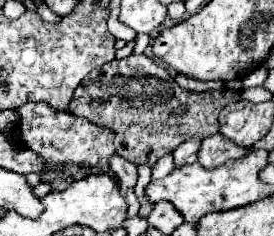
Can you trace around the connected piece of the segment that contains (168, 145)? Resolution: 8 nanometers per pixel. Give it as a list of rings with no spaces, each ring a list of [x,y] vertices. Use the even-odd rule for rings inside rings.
[[[130,55],[126,59],[114,59],[114,61],[106,63],[102,69],[94,69],[90,73],[90,77],[86,77],[86,81],[82,81],[82,85],[74,91],[70,111],[74,115],[86,117],[88,121],[92,121],[100,127],[112,129],[114,131],[114,147],[116,147],[118,155],[126,157],[128,161],[132,161],[136,165],[150,165],[152,167],[162,155],[172,153],[180,143],[188,141],[190,137],[216,135],[218,133],[218,113],[228,103],[234,103],[238,99],[240,99],[240,93],[232,91],[232,89],[222,89],[222,91],[212,91],[212,93],[186,91],[186,89],[178,87],[178,83],[168,73],[168,69],[164,65],[160,65],[156,59],[152,59],[148,55]],[[182,103],[188,107],[188,111],[178,119],[172,119],[170,117],[172,109],[176,109]]]

